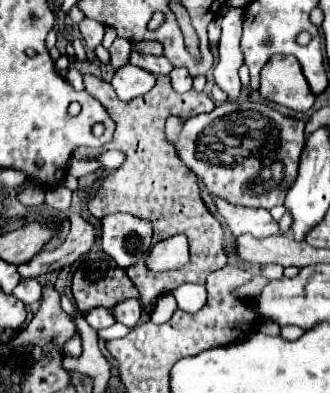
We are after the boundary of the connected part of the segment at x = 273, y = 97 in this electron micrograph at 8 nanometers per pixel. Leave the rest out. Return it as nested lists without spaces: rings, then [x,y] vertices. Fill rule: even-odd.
[[[274,54],[260,72],[260,96],[296,112],[308,112],[314,94],[294,56]]]

